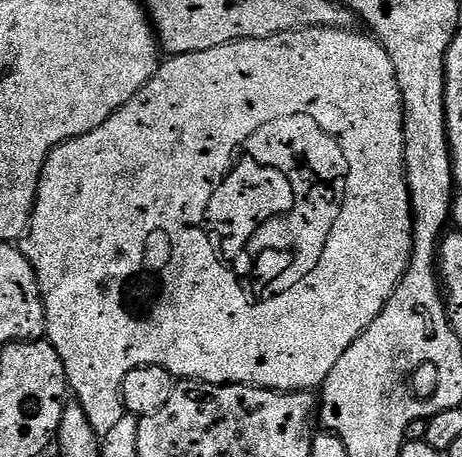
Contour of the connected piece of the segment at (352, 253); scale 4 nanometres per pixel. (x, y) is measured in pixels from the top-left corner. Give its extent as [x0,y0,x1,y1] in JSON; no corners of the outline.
[21,28,413,436]

